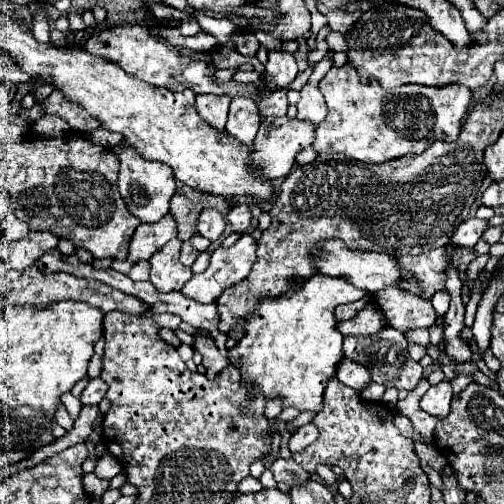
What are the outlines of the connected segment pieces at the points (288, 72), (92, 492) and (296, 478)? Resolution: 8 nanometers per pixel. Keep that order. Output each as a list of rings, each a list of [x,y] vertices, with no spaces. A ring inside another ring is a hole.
[[[270,49],[264,75],[270,77],[278,85],[278,89],[288,87],[298,75],[298,65],[296,65],[294,55],[284,49]]]
[[[88,473],[88,475],[84,475],[84,487],[86,487],[86,493],[90,497],[100,499],[104,495],[104,491],[110,487],[110,481],[108,479],[100,479],[94,473]]]
[[[276,459],[272,463],[272,473],[274,473],[274,479],[278,483],[286,483],[290,487],[294,485],[302,485],[302,481],[310,481],[310,473],[304,471],[294,459]]]

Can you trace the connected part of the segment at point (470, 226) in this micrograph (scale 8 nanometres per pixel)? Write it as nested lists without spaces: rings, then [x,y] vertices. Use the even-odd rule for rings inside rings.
[[[468,219],[456,229],[456,233],[452,237],[452,243],[460,245],[460,247],[474,247],[486,229],[488,229],[488,221]]]

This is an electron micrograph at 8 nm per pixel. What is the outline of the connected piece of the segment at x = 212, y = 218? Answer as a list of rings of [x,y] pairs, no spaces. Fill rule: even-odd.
[[[206,209],[200,215],[200,223],[198,223],[198,233],[210,241],[218,241],[222,239],[222,233],[226,229],[226,219],[220,211],[216,209]]]

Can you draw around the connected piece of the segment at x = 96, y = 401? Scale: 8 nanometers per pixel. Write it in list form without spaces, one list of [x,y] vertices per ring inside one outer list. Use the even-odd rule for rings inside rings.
[[[90,379],[90,383],[86,385],[86,389],[80,395],[82,405],[100,405],[100,401],[106,395],[108,385],[102,379]]]

